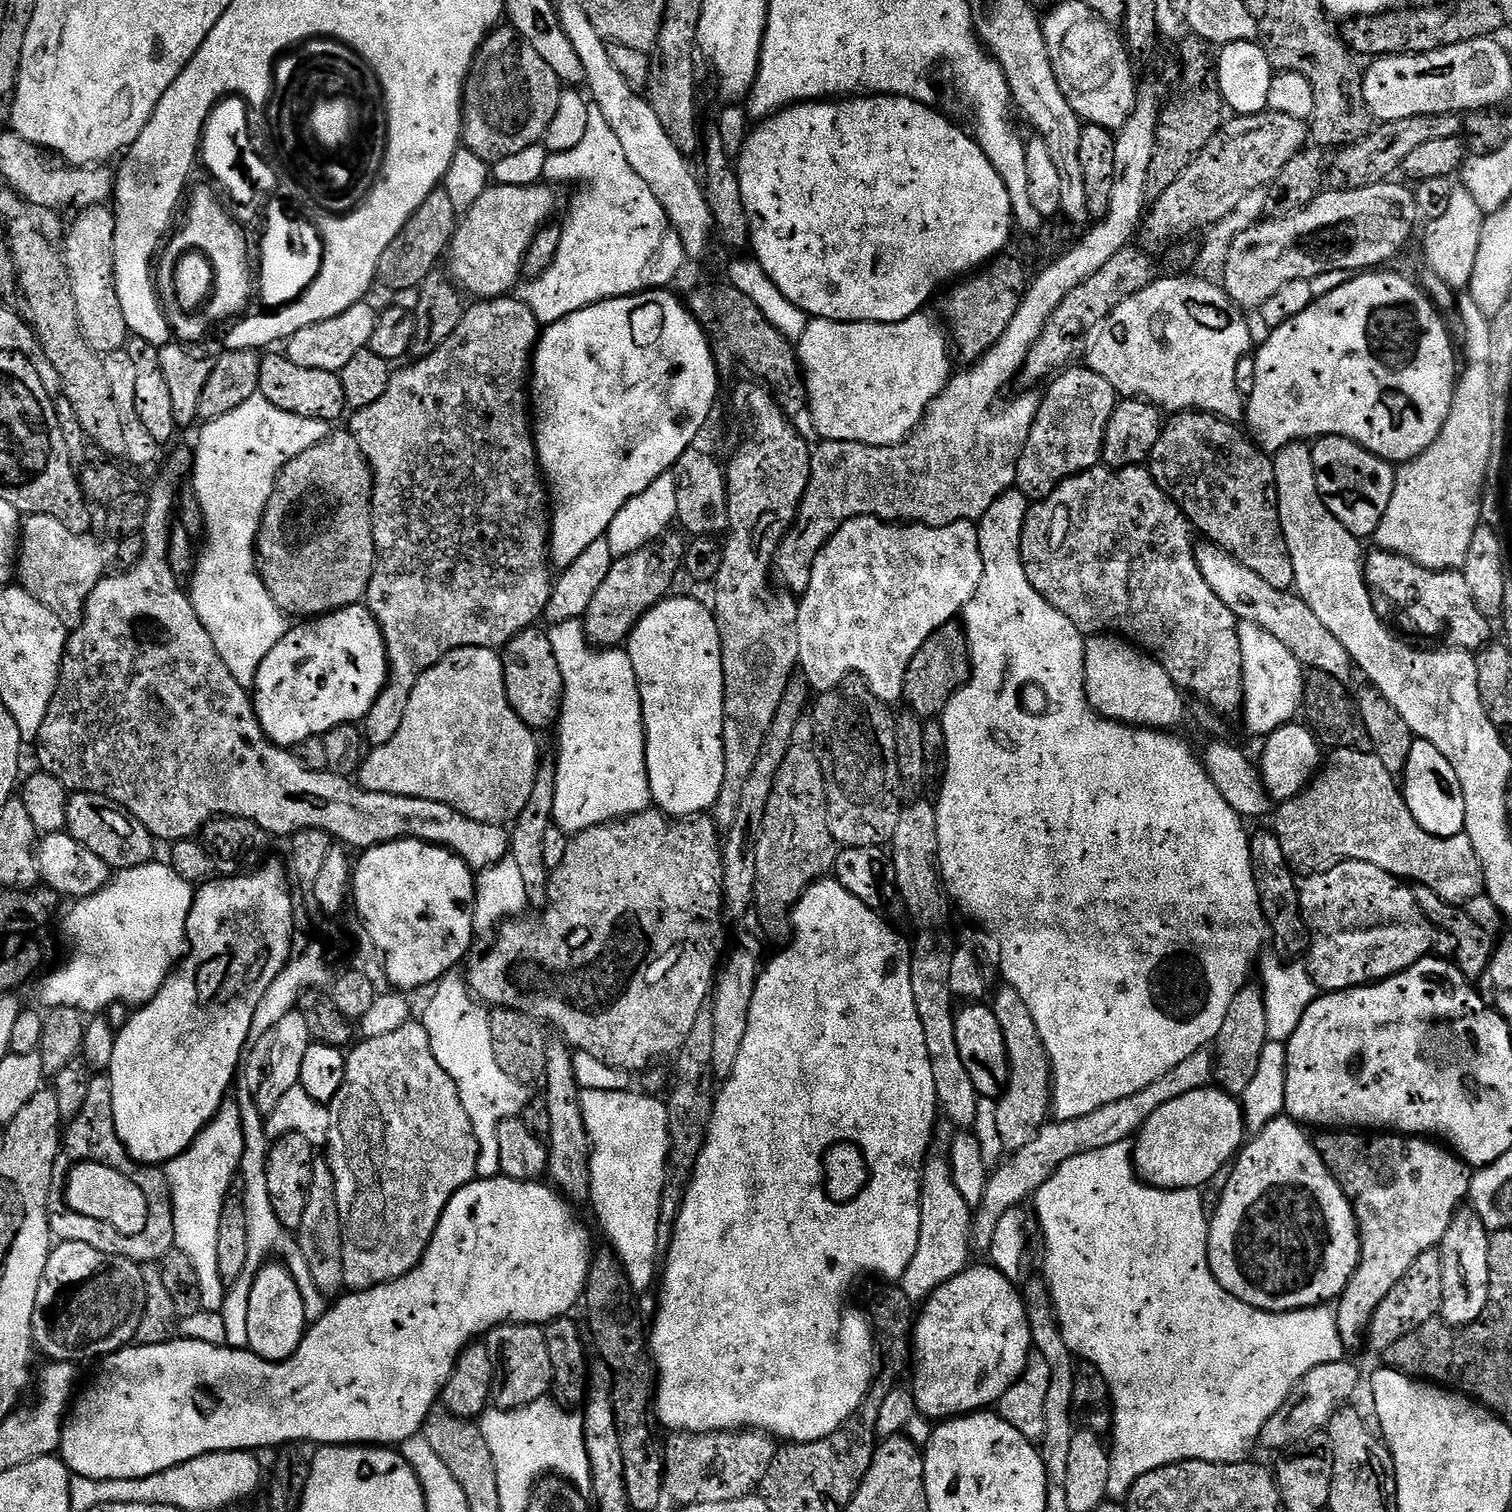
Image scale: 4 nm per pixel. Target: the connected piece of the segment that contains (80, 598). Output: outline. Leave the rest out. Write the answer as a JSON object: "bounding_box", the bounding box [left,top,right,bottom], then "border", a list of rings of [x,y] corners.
{"bounding_box":[18,514,106,630],"border":[[[38,514],[28,516],[22,524],[20,551],[18,553],[18,584],[31,596],[38,598],[71,630],[82,622],[86,602],[106,575],[104,552],[95,535],[70,530],[58,518]]]}

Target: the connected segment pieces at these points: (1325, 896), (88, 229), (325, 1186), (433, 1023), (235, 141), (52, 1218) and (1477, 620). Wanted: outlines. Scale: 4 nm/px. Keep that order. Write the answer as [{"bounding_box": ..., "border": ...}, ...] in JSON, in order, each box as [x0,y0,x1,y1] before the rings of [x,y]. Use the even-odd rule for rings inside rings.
[{"bounding_box":[1299,860,1434,993],"border":[[[1342,860],[1305,876],[1299,890],[1310,941],[1306,967],[1321,993],[1389,980],[1433,951],[1434,925],[1422,914],[1415,891],[1400,877],[1357,860]]]},{"bounding_box":[62,204,130,354],"border":[[[95,204],[81,208],[75,213],[72,225],[68,228],[68,237],[62,243],[64,265],[68,267],[70,286],[74,290],[74,306],[78,306],[78,326],[84,341],[94,351],[107,354],[121,351],[130,339],[126,318],[122,314],[122,302],[118,302],[118,290],[114,278],[114,222],[116,216],[108,204]]]},{"bounding_box":[294,1159,344,1298],"border":[[[327,1159],[314,1162],[314,1178],[310,1178],[310,1194],[306,1194],[306,1211],[302,1213],[302,1226],[294,1232],[302,1255],[314,1274],[318,1290],[332,1298],[344,1288],[344,1263],[342,1262],[342,1218],[338,1214],[338,1194],[334,1174]],[[337,1291],[337,1292],[336,1292]],[[336,1292],[336,1293],[335,1293]]]},{"bounding_box":[422,978,522,1180],"border":[[[445,978],[435,985],[436,993],[429,998],[428,1005],[424,1008],[422,1023],[430,1038],[430,1050],[434,1050],[434,1058],[438,1058],[438,1066],[442,1066],[442,1070],[446,1070],[450,1078],[454,1078],[462,1106],[466,1106],[466,1114],[470,1114],[470,1122],[474,1126],[480,1147],[477,1177],[490,1180],[501,1175],[496,1131],[503,1120],[521,1115],[522,1085],[510,1078],[510,1074],[506,1074],[494,1058],[494,1042],[490,1038],[488,1021],[489,1009],[474,999],[463,979],[452,979]]]},{"bounding_box":[200,102,273,204],"border":[[[226,102],[212,117],[211,129],[201,137],[200,160],[209,172],[226,188],[231,198],[240,204],[250,204],[262,195],[272,193],[273,176],[270,166],[253,155],[248,137],[250,127],[244,115],[245,103]]]},{"bounding_box":[48,1074,176,1266],"border":[[[96,1074],[89,1079],[86,1090],[86,1102],[82,1102],[82,1110],[78,1115],[71,1117],[72,1124],[63,1129],[62,1151],[56,1155],[53,1186],[48,1195],[48,1221],[50,1222],[53,1237],[64,1243],[66,1241],[83,1242],[99,1253],[115,1257],[126,1258],[143,1266],[149,1263],[159,1263],[168,1252],[173,1251],[176,1239],[174,1238],[174,1218],[172,1206],[172,1191],[170,1190],[167,1171],[160,1166],[139,1164],[133,1156],[128,1155],[122,1138],[118,1138],[118,1130],[114,1126],[114,1090],[107,1074]],[[81,1161],[101,1163],[102,1166],[113,1167],[140,1185],[146,1202],[148,1202],[148,1222],[140,1234],[126,1236],[118,1233],[112,1225],[95,1220],[89,1216],[82,1216],[69,1209],[65,1202],[65,1191],[60,1187],[67,1179],[67,1174],[75,1164]]]},{"bounding_box":[1364,551,1493,652],"border":[[[1373,551],[1364,557],[1364,580],[1381,620],[1392,622],[1396,618],[1402,627],[1426,638],[1444,634],[1445,643],[1460,651],[1477,652],[1491,643],[1493,623],[1477,609],[1463,571],[1430,570],[1404,555]]]}]

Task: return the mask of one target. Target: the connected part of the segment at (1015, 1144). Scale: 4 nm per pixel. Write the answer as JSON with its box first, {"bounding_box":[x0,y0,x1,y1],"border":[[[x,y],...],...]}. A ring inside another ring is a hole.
{"bounding_box":[990,986,1052,1150],"border":[[[1011,986],[1001,987],[996,993],[996,1001],[991,1001],[990,1007],[994,1018],[998,1018],[998,1026],[1002,1026],[1002,1038],[1006,1038],[1008,1055],[1008,1085],[995,1101],[996,1132],[1008,1150],[1015,1150],[1032,1141],[1049,1119],[1052,1106],[1052,1057],[1042,1042],[1042,1034],[1038,1034],[1030,1006],[1022,1002],[1022,994],[1018,994],[1018,990]]]}

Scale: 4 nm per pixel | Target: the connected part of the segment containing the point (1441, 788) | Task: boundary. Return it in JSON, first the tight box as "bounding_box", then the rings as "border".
{"bounding_box":[1402,739,1466,838],"border":[[[1413,739],[1410,758],[1407,759],[1407,768],[1402,777],[1402,791],[1408,809],[1427,833],[1442,838],[1456,837],[1463,833],[1466,806],[1461,782],[1450,762],[1432,743]]]}

